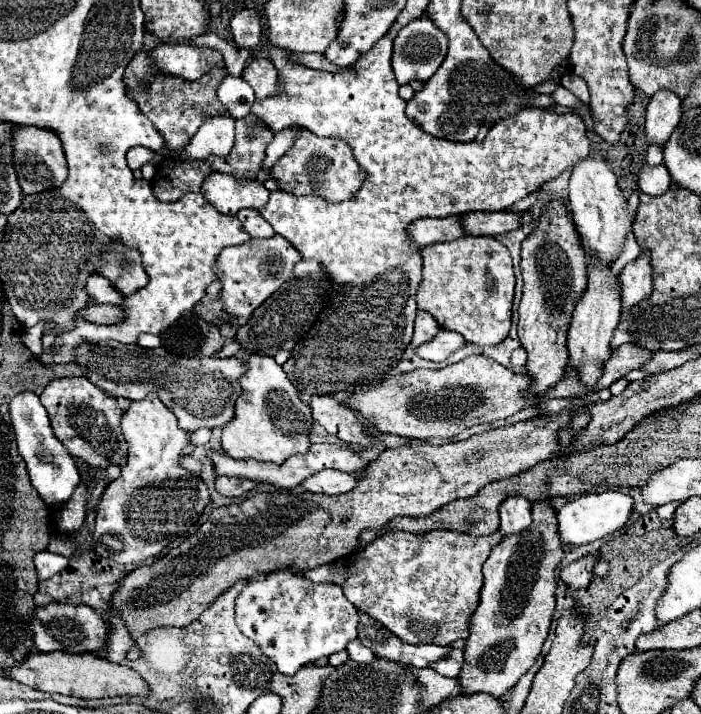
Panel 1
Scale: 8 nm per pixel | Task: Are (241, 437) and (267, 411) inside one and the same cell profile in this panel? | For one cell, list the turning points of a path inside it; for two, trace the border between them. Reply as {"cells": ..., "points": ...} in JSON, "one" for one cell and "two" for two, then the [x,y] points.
{"cells":"one","points":[[252,423]]}

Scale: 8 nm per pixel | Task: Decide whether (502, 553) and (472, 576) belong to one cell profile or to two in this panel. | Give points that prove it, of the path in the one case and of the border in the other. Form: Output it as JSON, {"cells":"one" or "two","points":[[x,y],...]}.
{"cells":"two","points":[[463,642],[470,636],[471,618],[479,605],[480,591],[483,587],[484,563],[490,557],[492,549],[502,541],[503,536]]}

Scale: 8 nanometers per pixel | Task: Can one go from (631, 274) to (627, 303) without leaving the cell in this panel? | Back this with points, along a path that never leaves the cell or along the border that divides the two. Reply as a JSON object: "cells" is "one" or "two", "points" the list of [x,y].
{"cells":"one","points":[[639,280]]}

